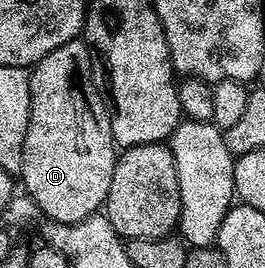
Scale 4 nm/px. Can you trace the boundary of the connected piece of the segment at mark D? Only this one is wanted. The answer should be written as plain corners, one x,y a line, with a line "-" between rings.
74,38
38,60
31,68
28,80
30,121
26,129
19,178
24,179
23,190
39,205
41,216
56,223
77,223
97,214
107,204
110,177
114,177
118,148
112,140
109,104
105,96
103,99
96,92
96,83
92,80
92,59
94,63
94,55
88,44

